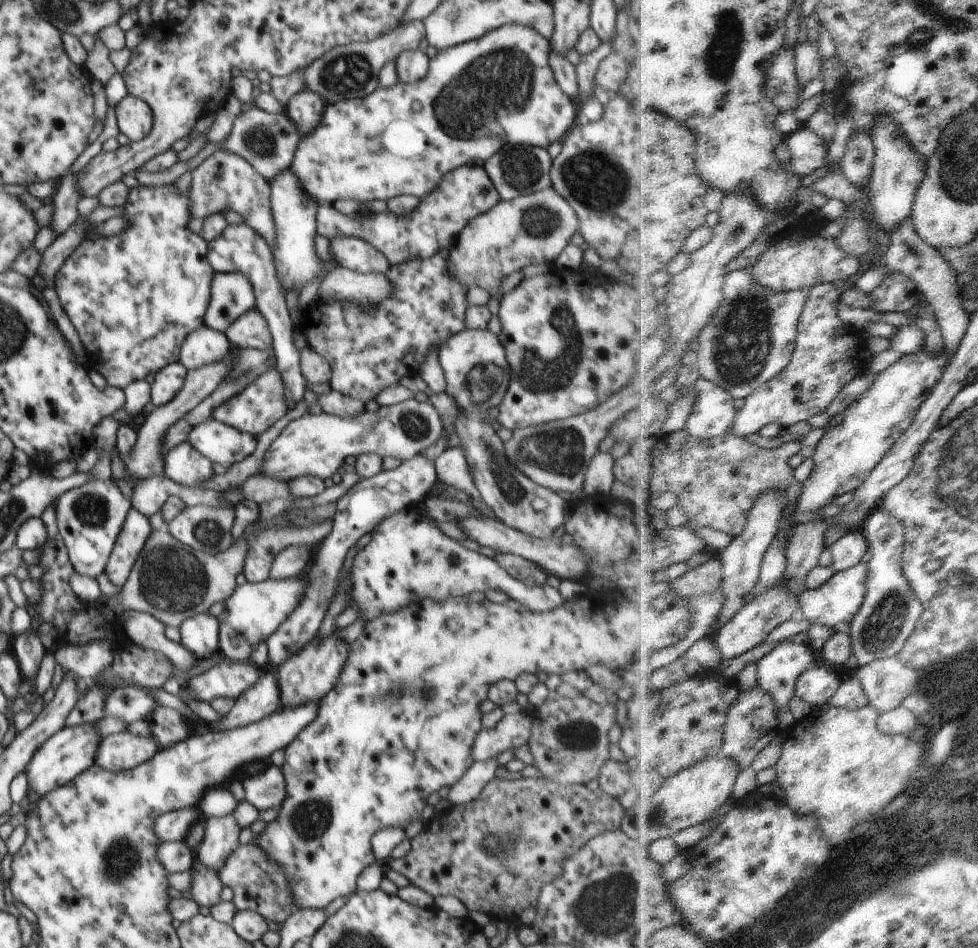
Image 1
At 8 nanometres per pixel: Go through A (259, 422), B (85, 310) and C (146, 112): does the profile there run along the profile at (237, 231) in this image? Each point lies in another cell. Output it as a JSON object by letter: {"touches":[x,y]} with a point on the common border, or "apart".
{"A":{"touches":[283,387]},"B":{"touches":[208,259]},"C":"apart"}

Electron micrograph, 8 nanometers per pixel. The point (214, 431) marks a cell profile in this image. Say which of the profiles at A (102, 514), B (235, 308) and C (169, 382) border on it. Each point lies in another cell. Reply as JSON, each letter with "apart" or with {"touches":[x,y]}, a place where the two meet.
{"A":"apart","B":"apart","C":"apart"}

